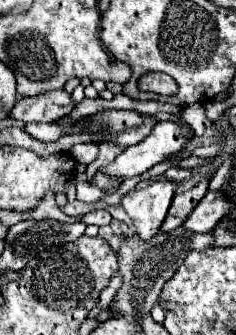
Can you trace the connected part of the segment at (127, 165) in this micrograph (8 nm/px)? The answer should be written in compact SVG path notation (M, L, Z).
M158 122L158 128L142 140L142 144L134 144L134 148L126 148L112 164L102 168L100 172L118 176L120 178L132 178L146 170L150 170L154 164L164 162L178 154L188 142L192 134L184 134L182 126L178 122Z

